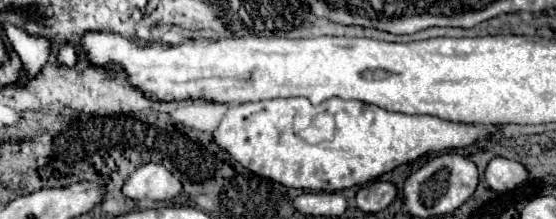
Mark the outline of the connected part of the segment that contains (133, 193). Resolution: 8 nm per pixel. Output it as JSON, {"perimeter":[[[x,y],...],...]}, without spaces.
{"perimeter":[[[147,163],[129,175],[121,191],[125,197],[133,201],[139,201],[139,199],[165,201],[179,195],[181,185],[179,185],[179,179],[171,171],[163,169],[163,165]]]}

